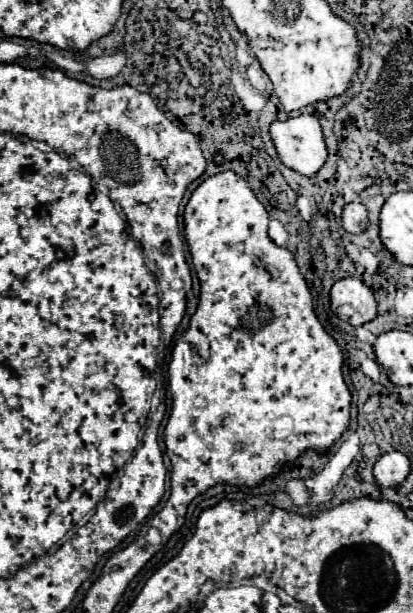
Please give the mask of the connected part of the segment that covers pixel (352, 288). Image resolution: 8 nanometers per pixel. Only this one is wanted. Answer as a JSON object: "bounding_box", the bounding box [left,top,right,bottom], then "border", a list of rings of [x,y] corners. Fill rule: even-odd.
{"bounding_box":[331,278,377,326],"border":[[[343,278],[331,288],[331,310],[351,326],[361,326],[377,316],[377,302],[359,278]]]}

